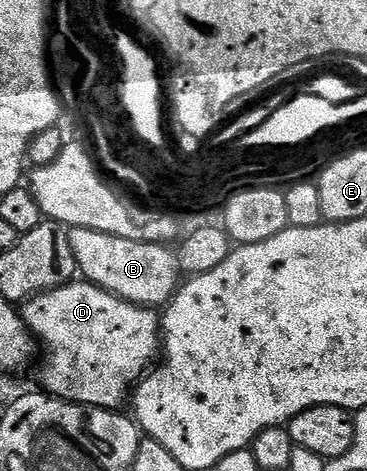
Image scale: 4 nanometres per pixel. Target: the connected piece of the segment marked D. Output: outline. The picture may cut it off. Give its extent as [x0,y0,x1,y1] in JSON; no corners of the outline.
[19,279,162,410]

